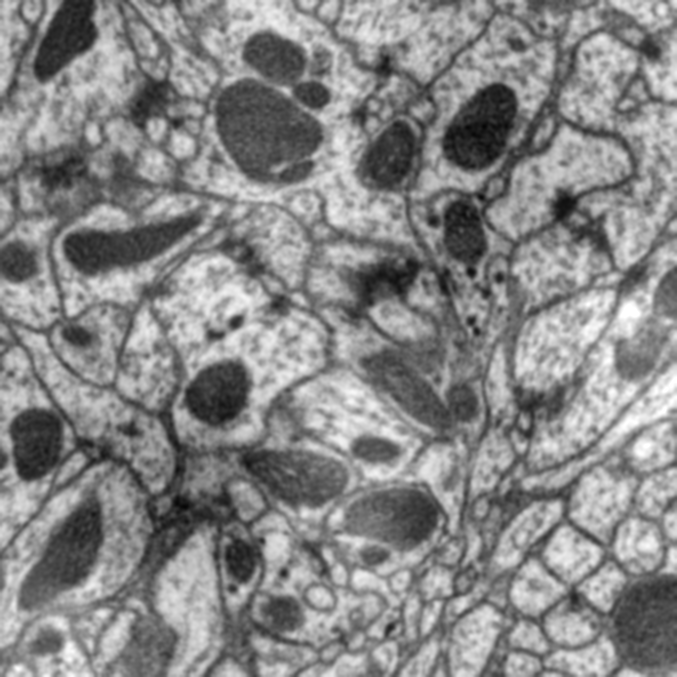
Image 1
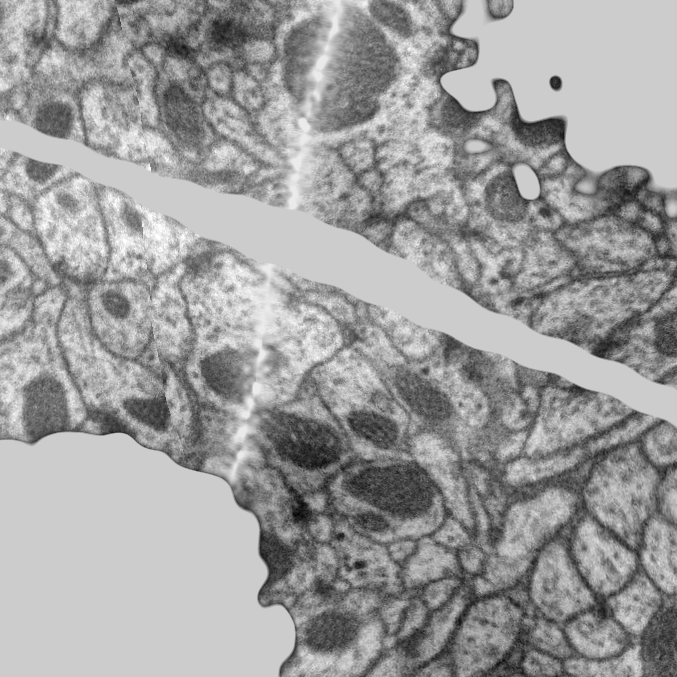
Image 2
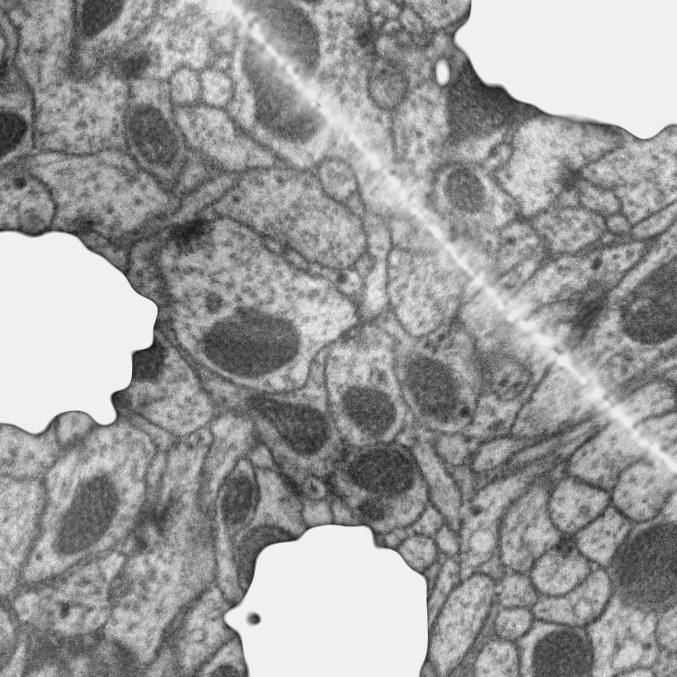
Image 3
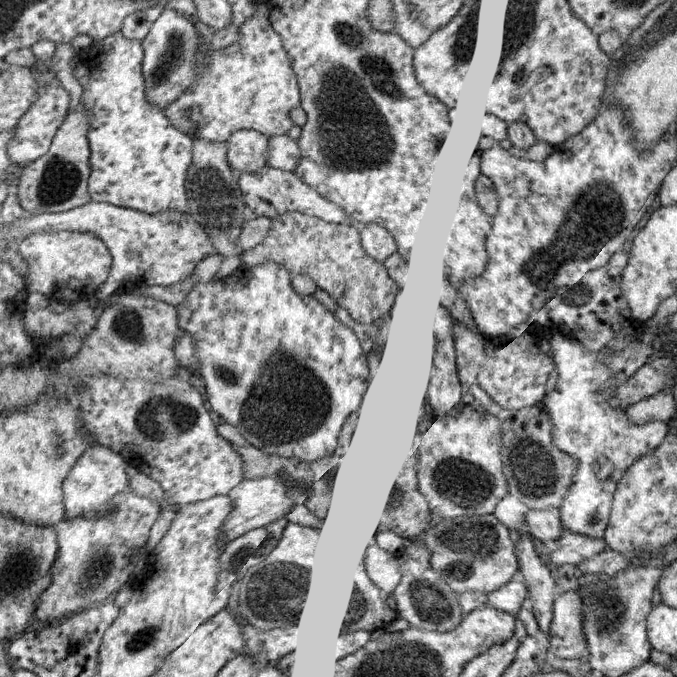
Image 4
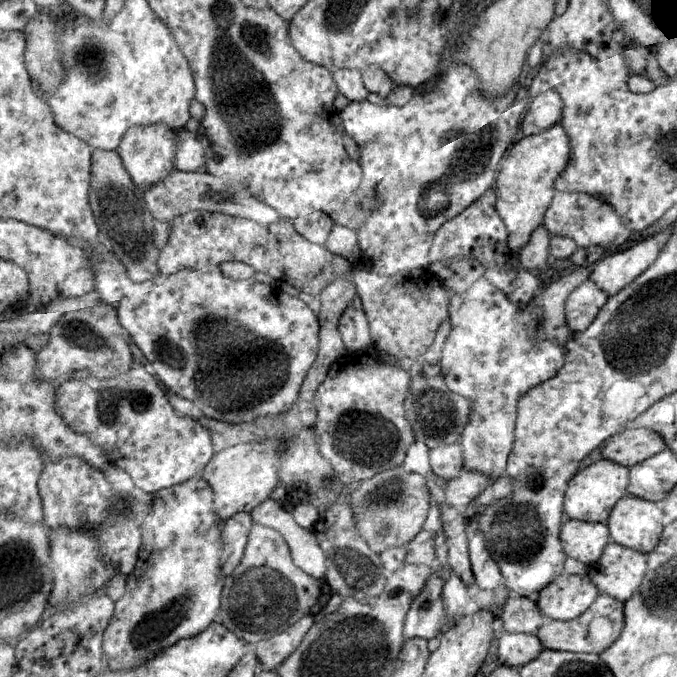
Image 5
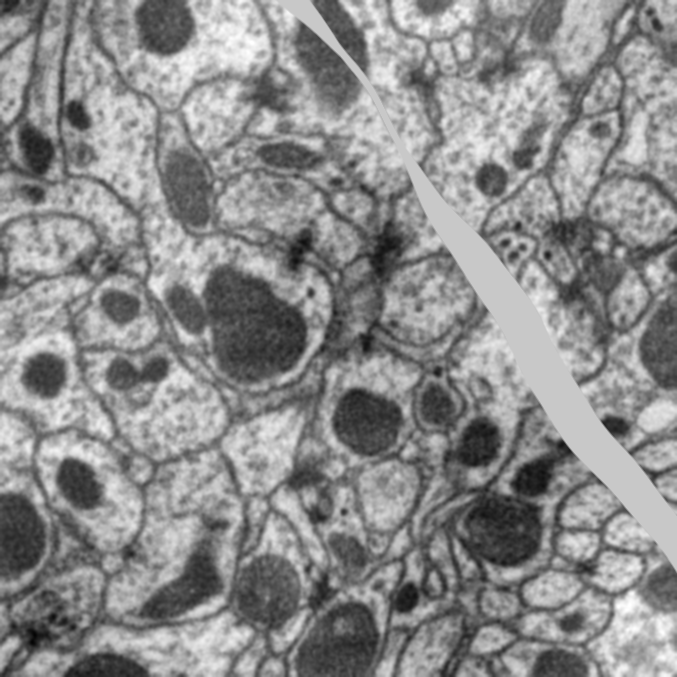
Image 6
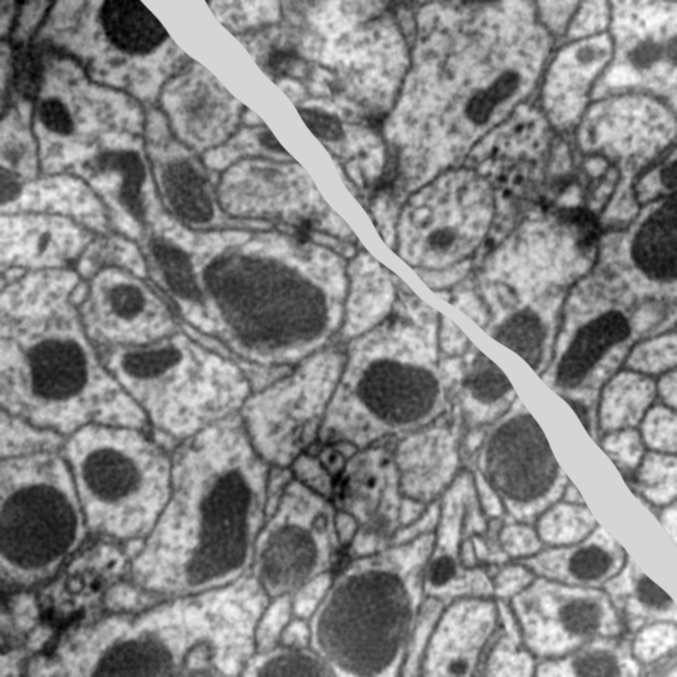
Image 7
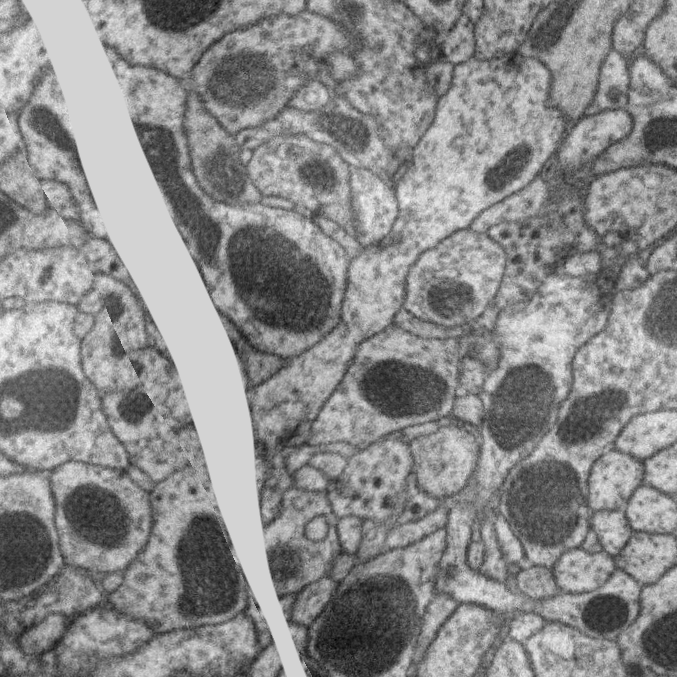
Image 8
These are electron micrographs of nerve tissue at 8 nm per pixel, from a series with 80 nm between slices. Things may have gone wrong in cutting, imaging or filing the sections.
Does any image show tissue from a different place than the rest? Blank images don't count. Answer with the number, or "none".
none

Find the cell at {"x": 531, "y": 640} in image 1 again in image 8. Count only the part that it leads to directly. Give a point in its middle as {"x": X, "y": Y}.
{"x": 538, "y": 583}

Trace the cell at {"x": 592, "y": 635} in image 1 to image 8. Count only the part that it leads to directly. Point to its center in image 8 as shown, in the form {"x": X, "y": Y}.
{"x": 579, "y": 571}

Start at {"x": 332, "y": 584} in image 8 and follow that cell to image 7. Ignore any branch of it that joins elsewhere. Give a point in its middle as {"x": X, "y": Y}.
{"x": 309, "y": 598}

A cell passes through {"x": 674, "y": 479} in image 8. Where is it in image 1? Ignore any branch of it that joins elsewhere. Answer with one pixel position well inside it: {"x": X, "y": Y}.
{"x": 658, "y": 491}

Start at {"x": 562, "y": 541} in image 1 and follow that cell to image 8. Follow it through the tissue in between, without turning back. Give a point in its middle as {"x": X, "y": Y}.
{"x": 613, "y": 527}

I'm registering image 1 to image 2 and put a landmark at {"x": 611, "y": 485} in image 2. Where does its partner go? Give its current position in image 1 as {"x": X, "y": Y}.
{"x": 587, "y": 498}

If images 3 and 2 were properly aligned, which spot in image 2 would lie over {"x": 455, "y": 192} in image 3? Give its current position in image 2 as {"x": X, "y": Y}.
{"x": 495, "y": 197}

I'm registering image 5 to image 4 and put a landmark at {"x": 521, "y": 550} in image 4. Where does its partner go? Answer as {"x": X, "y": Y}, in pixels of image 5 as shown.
{"x": 432, "y": 496}

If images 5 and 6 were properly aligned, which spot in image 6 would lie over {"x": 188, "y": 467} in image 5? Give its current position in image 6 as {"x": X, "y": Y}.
{"x": 200, "y": 443}

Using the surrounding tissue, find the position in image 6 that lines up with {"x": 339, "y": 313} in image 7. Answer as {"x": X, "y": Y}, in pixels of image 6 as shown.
{"x": 318, "y": 337}

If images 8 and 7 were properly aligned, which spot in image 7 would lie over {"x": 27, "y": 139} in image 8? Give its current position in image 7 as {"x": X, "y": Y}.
{"x": 41, "y": 138}

